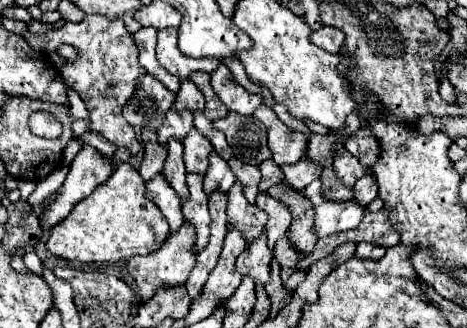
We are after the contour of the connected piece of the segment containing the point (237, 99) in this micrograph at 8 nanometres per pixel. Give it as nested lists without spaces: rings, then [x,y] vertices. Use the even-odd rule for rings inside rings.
[[[223,63],[211,73],[211,85],[217,97],[229,107],[229,111],[251,115],[263,103],[263,95],[243,89]]]

